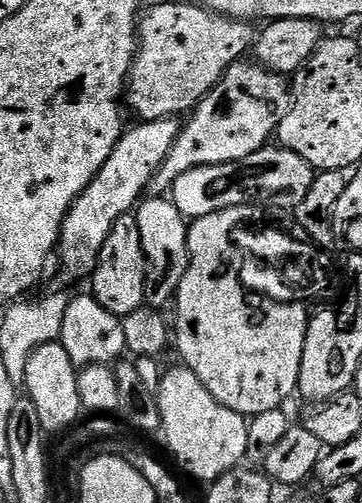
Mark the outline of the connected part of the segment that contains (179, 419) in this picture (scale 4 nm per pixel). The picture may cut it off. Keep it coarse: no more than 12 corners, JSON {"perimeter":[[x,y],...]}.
{"perimeter":[[192,370],[156,394],[171,455],[219,481],[247,460],[247,418]]}

